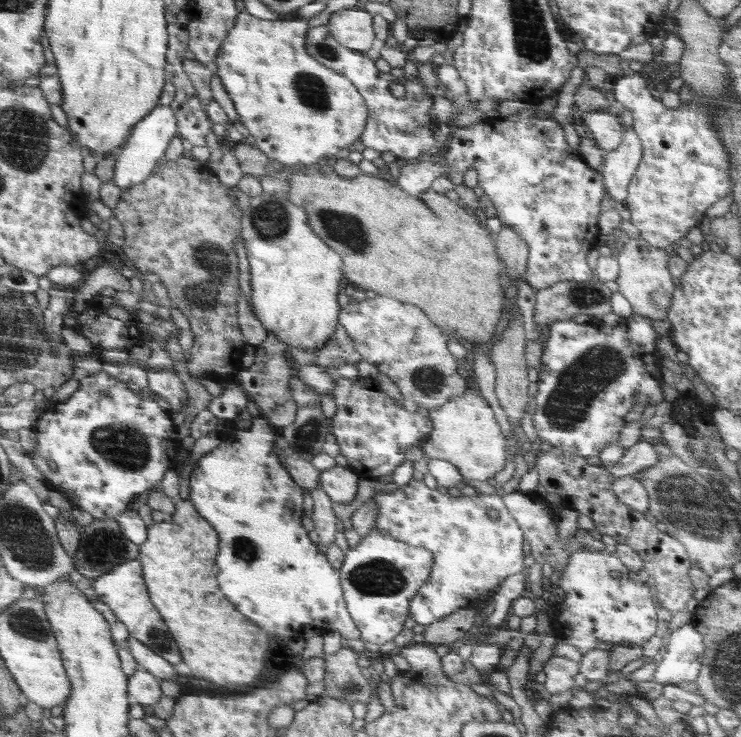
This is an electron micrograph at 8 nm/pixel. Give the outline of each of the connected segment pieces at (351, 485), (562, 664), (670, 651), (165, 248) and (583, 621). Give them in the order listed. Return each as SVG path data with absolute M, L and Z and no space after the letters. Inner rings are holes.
M348 465L321 471L320 483L330 500L344 505L351 503L358 492L358 474Z
M560 653L554 655L544 666L546 674L545 688L551 694L558 694L572 689L574 677L579 672L579 663L564 658Z
M690 624L671 631L670 642L663 650L662 661L657 663L653 681L662 685L695 682L705 649L702 635Z
M164 156L161 158L159 166L155 169L153 176L146 180L146 182L133 186L132 188L124 189L122 200L117 204L118 208L115 210L115 216L125 228L126 242L123 249L124 253L130 258L130 261L134 263L135 271L141 274L155 274L169 290L169 298L173 306L183 310L188 320L192 323L197 340L191 351L192 359L190 359L188 363L185 363L183 368L184 373L194 375L196 380L208 378L208 380L214 380L214 382L223 384L226 381L230 381L227 380L228 376L234 374L238 375L239 372L244 369L241 360L247 345L239 329L236 306L236 300L238 300L240 294L242 294L242 292L240 292L240 258L237 252L237 241L239 238L242 238L242 210L230 199L228 190L224 190L224 185L217 176L214 176L214 173L215 172L212 172L212 170L206 166L206 163L202 163L193 158L182 157L179 159L170 159Z
M578 549L570 558L568 568L559 577L565 592L565 608L557 611L555 629L564 644L573 644L582 654L596 649L600 642L613 647L640 644L656 632L656 604L652 602L648 584L632 580L626 565L615 553Z

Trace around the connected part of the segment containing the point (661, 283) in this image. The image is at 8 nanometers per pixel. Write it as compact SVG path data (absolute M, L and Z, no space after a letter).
M630 239L615 258L619 265L619 276L615 282L620 294L631 304L633 314L654 320L667 319L670 302L673 302L677 291L671 272L668 272L668 256L664 249L652 248L643 239Z

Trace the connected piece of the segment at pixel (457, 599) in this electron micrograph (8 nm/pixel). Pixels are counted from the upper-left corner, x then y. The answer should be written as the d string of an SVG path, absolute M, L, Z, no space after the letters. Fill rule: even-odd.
M414 478L405 486L398 487L395 492L378 491L373 497L378 505L378 515L373 525L375 528L386 530L393 538L426 548L433 554L434 564L429 578L411 602L410 618L424 626L438 622L441 618L456 613L458 609L475 608L485 598L493 596L505 578L521 573L526 568L524 557L527 553L524 531L506 509L502 497L478 493L478 496L454 498L449 493L440 494L436 488L428 488L428 483L429 480Z

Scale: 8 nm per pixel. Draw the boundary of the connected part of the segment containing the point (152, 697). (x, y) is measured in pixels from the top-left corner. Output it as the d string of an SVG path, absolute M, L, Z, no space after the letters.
M141 668L129 680L129 691L133 702L142 705L154 705L165 696L162 686L163 678Z

